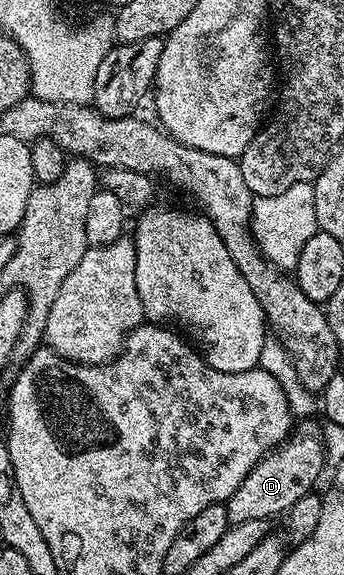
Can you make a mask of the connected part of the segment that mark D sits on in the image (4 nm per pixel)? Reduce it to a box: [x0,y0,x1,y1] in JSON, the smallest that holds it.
[226,418,325,525]

